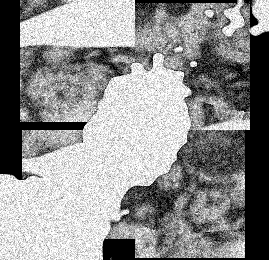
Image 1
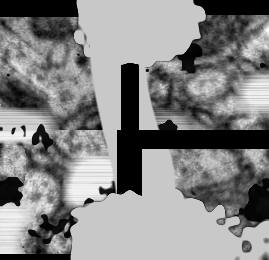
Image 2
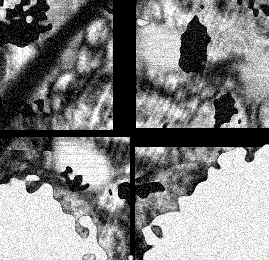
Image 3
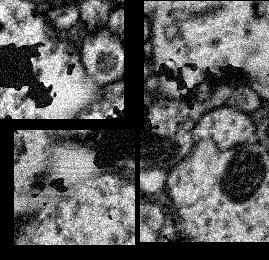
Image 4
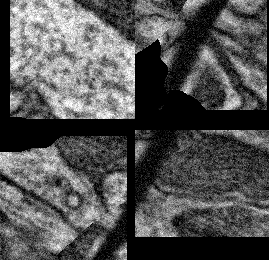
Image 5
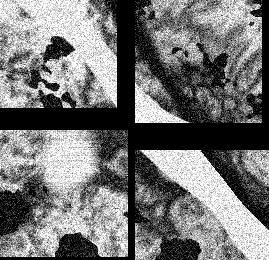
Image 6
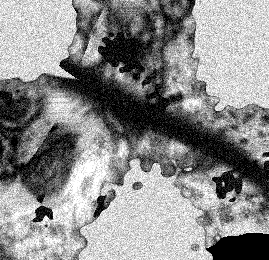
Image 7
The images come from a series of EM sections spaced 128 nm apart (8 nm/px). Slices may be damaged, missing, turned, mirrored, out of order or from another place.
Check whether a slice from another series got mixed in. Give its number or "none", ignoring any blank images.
5

